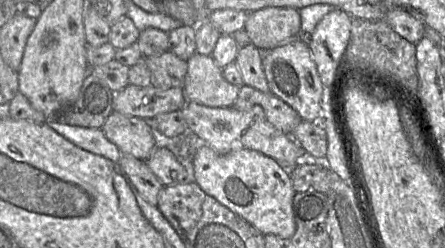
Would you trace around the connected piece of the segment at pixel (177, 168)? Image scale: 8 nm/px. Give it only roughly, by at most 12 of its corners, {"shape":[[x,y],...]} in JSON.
{"shape":[[156,147],[145,162],[163,186],[189,180],[167,148]]}

